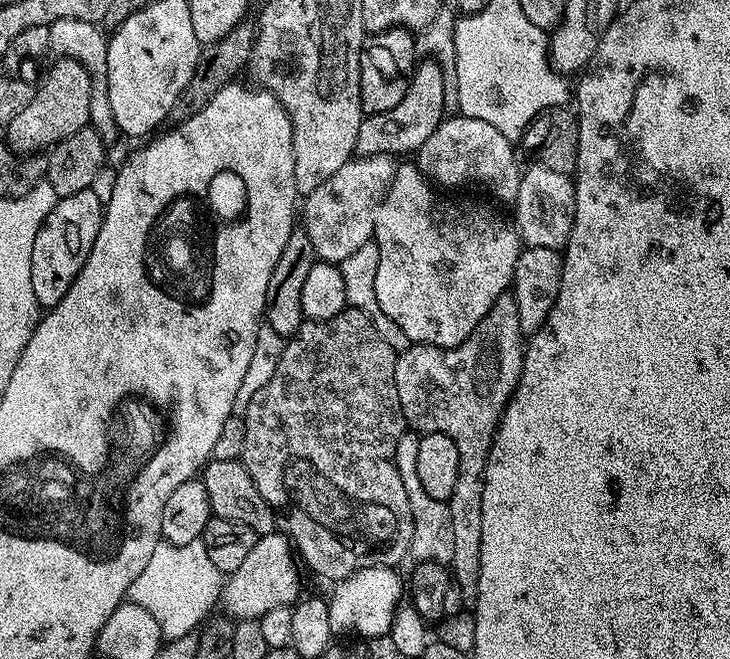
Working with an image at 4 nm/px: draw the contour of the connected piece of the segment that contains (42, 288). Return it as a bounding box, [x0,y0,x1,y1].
[30,188,103,309]

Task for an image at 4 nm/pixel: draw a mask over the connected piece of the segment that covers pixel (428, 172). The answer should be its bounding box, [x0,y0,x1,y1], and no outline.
[420,114,522,201]

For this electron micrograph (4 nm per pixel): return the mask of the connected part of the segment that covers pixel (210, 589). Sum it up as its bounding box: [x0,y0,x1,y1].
[127,539,222,641]

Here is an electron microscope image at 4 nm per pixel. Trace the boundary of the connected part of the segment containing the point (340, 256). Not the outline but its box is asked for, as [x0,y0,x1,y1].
[302,154,398,266]

